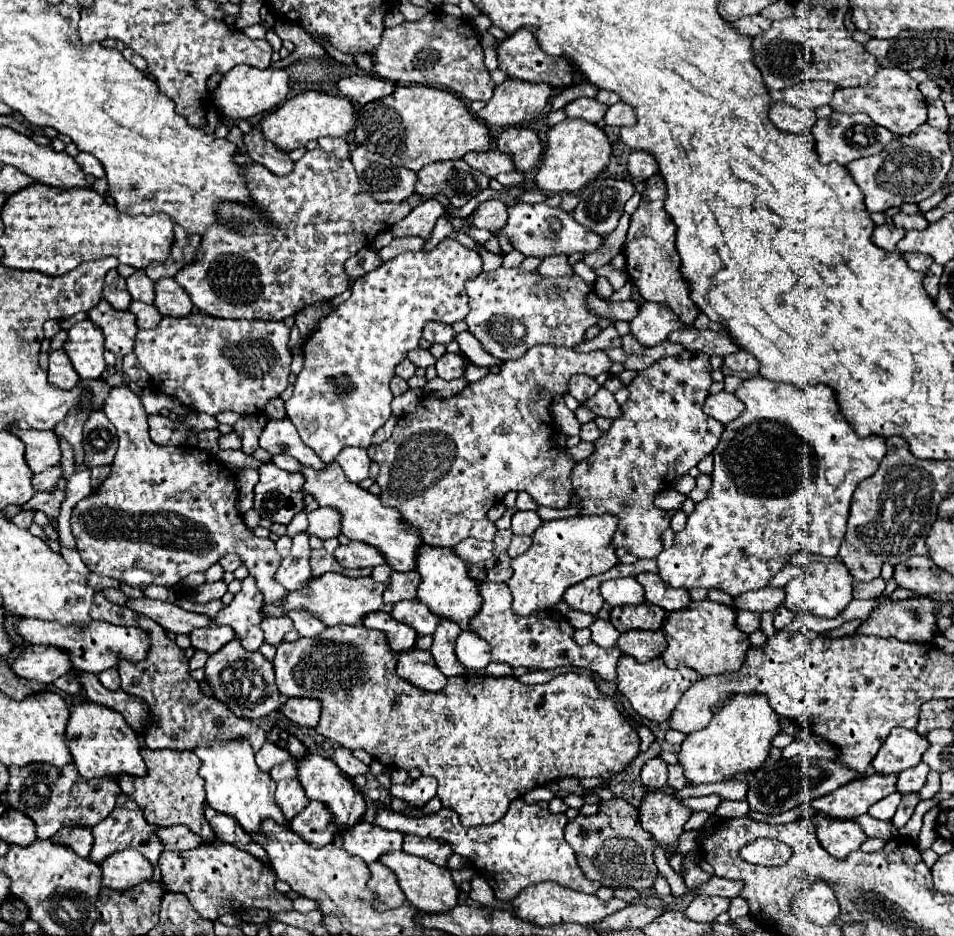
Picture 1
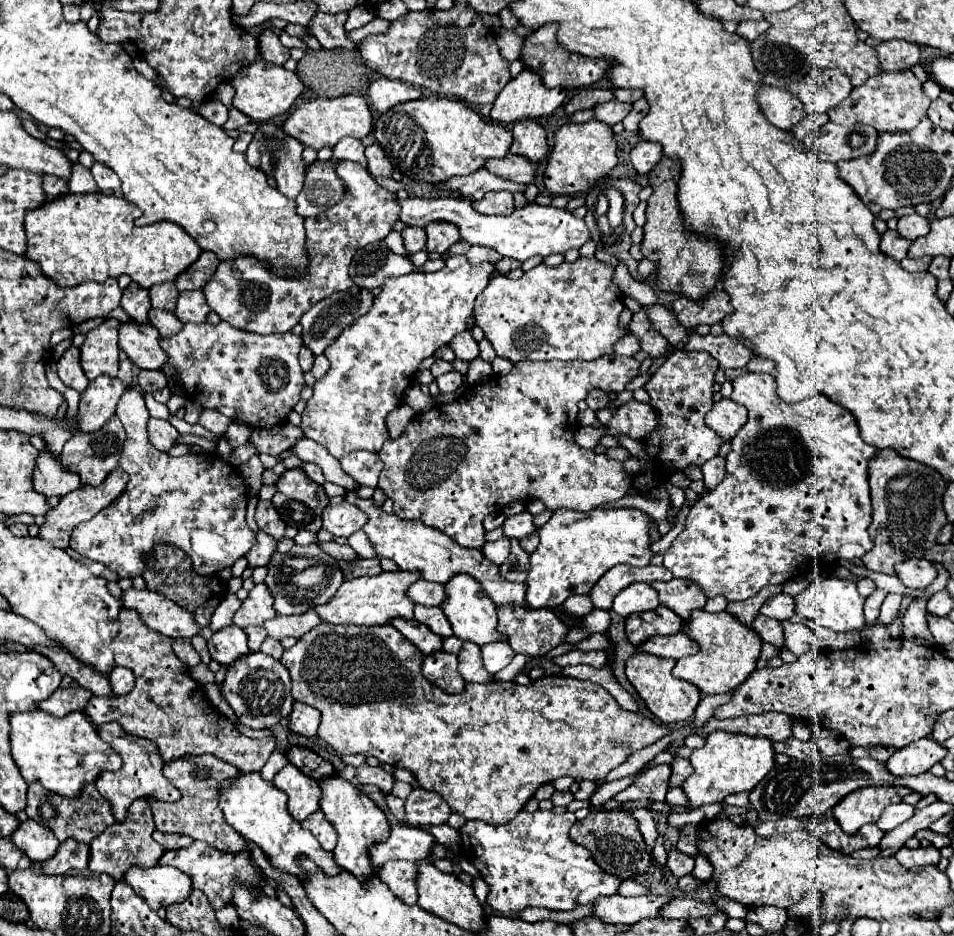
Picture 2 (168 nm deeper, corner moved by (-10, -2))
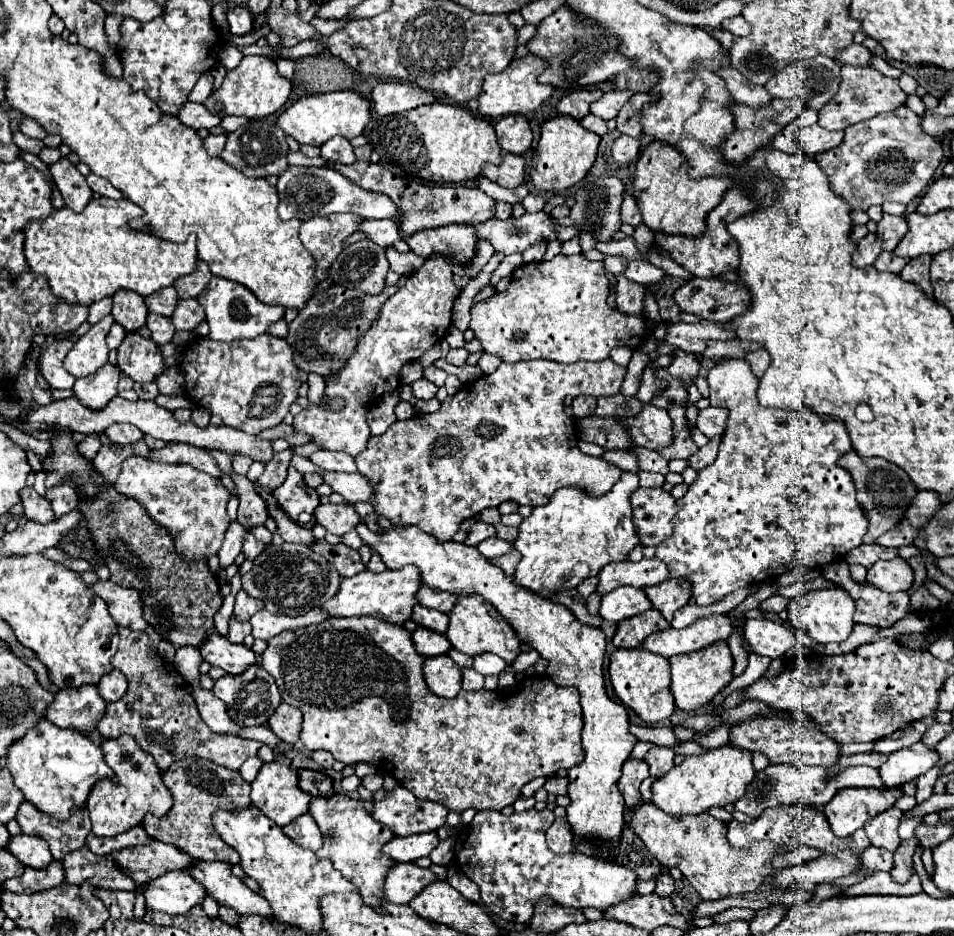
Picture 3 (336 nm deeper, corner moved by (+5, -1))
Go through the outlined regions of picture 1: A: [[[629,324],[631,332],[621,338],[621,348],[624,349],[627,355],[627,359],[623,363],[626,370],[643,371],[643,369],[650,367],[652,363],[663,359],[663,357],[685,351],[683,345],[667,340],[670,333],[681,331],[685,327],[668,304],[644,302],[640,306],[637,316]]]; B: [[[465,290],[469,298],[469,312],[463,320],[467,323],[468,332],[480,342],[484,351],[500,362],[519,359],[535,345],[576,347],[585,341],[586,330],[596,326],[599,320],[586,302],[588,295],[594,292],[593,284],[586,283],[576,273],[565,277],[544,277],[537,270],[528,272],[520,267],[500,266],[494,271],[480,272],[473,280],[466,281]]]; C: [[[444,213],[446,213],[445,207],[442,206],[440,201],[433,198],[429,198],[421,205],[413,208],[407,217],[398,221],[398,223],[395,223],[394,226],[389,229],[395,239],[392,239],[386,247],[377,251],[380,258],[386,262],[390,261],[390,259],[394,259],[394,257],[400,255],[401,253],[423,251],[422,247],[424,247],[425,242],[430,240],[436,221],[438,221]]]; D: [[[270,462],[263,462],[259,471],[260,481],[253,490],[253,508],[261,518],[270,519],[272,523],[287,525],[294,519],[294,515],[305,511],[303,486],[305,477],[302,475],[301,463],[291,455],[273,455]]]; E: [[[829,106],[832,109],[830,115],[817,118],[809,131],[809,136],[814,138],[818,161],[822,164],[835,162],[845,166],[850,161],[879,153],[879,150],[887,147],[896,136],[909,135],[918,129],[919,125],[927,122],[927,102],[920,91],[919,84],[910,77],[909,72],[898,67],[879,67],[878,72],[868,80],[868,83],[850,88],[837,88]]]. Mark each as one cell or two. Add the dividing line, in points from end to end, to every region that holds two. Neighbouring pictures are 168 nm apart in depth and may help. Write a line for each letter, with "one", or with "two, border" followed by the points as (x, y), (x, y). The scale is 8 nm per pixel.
A: two, border (631, 331), (633, 336), (646, 346), (651, 346), (664, 339), (666, 340)
B: one
C: two, border (395, 238), (414, 235), (424, 242)
D: two, border (270, 461), (288, 471), (301, 472)
E: two, border (832, 112), (863, 112), (876, 124), (887, 128), (896, 135)

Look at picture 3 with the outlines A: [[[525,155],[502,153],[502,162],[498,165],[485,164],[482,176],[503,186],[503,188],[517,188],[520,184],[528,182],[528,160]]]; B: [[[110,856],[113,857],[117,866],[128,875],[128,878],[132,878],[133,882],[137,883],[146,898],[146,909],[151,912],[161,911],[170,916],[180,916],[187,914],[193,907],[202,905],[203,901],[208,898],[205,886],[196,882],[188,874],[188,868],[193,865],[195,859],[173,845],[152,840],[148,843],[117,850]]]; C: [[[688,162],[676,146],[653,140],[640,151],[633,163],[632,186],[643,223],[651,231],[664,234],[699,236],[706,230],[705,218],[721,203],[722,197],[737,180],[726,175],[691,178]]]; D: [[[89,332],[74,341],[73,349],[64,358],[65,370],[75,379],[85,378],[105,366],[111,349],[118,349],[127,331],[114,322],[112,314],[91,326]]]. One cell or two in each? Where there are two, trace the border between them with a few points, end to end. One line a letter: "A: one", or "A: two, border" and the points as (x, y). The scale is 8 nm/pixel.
A: one
B: two, border (187, 871), (166, 871), (158, 877), (150, 879), (140, 888)
C: one
D: two, border (114, 322), (104, 336), (104, 342), (110, 350)

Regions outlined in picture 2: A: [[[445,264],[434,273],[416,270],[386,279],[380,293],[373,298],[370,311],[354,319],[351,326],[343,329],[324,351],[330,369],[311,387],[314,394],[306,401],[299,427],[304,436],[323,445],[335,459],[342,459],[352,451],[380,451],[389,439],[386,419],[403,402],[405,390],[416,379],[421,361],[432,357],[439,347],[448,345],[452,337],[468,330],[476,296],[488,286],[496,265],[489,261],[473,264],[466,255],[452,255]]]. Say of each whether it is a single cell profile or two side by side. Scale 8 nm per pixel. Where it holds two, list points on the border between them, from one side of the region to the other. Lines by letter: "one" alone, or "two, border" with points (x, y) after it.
A: one

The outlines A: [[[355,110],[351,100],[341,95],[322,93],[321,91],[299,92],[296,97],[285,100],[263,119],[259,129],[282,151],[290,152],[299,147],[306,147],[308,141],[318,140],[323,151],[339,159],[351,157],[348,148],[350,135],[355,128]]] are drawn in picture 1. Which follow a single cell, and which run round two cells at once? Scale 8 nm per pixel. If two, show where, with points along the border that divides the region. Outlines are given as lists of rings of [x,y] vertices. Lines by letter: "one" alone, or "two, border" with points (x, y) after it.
A: two, border (347, 138), (322, 136), (319, 140)

